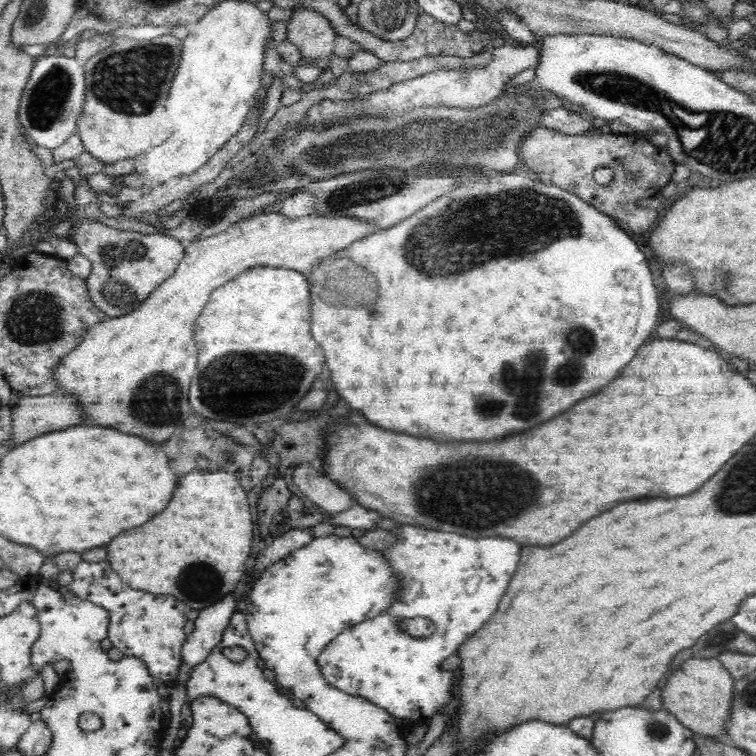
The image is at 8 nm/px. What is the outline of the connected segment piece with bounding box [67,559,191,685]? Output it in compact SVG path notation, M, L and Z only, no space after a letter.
M82 559L71 573L73 580L67 585L68 590L82 600L98 604L109 612L107 637L113 647L126 657L134 656L143 660L150 675L159 678L162 683L172 685L176 682L182 662L181 650L187 639L184 624L191 608L172 595L150 594L130 587L110 568L108 562L88 562Z

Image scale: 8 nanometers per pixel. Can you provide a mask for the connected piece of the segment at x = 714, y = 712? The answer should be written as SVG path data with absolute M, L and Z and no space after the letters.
M692 657L684 661L662 690L663 709L699 736L726 740L726 726L733 712L735 679L718 658Z

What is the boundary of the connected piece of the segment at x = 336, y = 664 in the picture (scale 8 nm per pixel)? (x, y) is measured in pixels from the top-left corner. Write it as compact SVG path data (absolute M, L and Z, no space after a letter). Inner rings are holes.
M404 524L392 530L396 535L396 544L392 548L380 550L380 553L392 563L394 572L400 579L400 590L396 600L380 616L364 620L351 629L336 636L316 658L320 673L331 686L342 693L362 697L376 707L384 708L396 719L410 719L410 725L428 725L432 716L442 714L454 684L454 674L446 672L440 664L452 656L462 642L478 632L496 612L500 596L506 592L512 572L520 562L520 544L508 538L468 538L452 532L436 532L428 528L414 528ZM426 617L436 625L434 634L425 639L411 638L400 627L400 620Z

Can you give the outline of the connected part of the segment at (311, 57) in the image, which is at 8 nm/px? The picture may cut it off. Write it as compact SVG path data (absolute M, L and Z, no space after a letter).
M292 8L287 23L287 40L300 50L304 62L330 58L334 52L336 31L331 22L311 8Z

